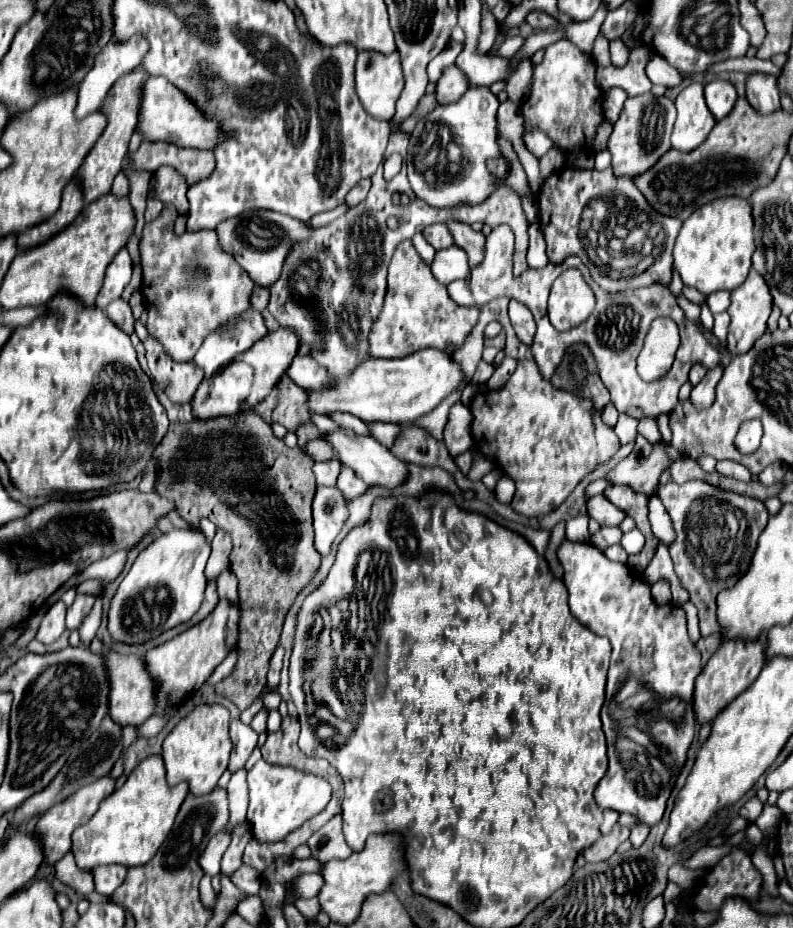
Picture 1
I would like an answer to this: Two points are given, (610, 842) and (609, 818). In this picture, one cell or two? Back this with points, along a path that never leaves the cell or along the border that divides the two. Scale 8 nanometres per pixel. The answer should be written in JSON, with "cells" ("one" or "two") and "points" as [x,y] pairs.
{"cells":"two","points":[[602,835],[606,836],[609,832],[611,832],[613,826],[615,826],[616,823],[618,823]]}

